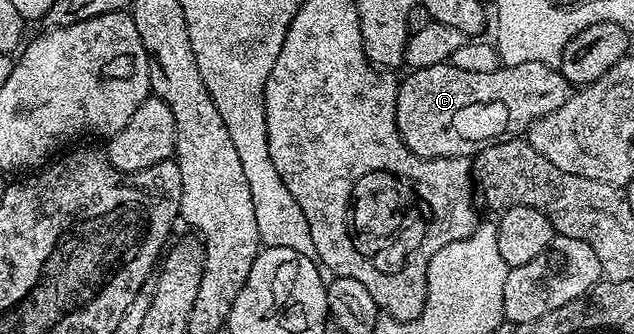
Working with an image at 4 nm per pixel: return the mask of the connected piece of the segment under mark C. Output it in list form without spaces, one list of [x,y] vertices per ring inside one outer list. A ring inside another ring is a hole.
[[[444,63],[411,69],[408,74],[407,78],[399,81],[395,96],[395,122],[405,147],[422,157],[467,157],[476,147],[516,140],[526,134],[534,121],[557,111],[557,107],[565,107],[573,92],[565,75],[556,66],[545,63],[503,65],[488,74],[463,71],[453,64]]]

